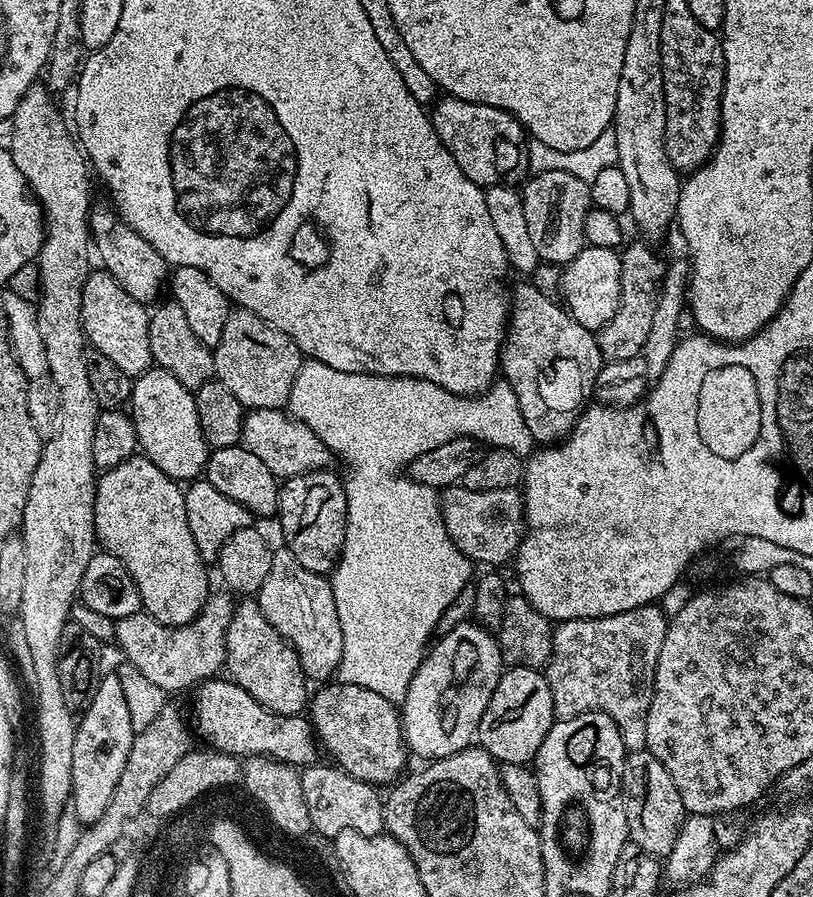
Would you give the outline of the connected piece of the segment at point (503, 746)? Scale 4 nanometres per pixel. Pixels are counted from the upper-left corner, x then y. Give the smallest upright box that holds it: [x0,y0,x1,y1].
[475,666,555,765]

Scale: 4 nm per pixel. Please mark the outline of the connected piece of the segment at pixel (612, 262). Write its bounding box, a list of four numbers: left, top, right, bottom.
[560,246,622,333]

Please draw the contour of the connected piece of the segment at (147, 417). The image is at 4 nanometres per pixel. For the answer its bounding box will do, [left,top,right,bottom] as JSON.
[130,366,210,482]

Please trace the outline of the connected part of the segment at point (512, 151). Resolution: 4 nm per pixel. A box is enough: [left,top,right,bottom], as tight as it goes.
[430,95,526,186]

